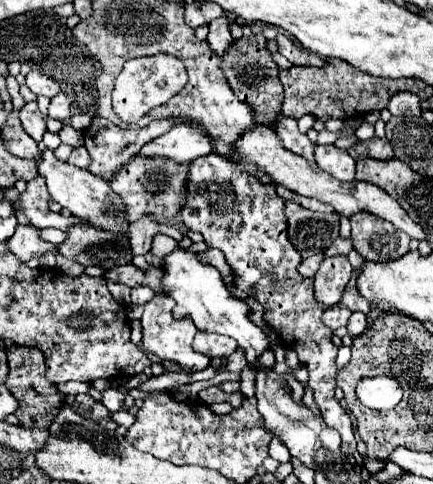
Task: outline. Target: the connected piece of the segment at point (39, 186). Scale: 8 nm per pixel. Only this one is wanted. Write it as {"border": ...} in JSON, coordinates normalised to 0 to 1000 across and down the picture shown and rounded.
{"border":[[[81,364],[44,409],[44,430],[58,438],[67,459],[85,471],[132,471],[141,479],[155,479],[164,467],[196,463],[196,455],[173,446],[141,446],[113,434],[113,395],[95,364]]]}

